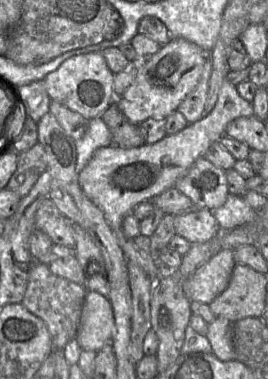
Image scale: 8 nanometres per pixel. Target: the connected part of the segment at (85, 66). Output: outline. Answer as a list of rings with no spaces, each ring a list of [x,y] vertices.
[[[90,52],[73,56],[64,61],[56,70],[48,73],[43,79],[44,87],[52,101],[56,101],[70,110],[79,113],[87,120],[101,116],[111,102],[115,100],[113,93],[114,74],[109,69],[101,52]]]

